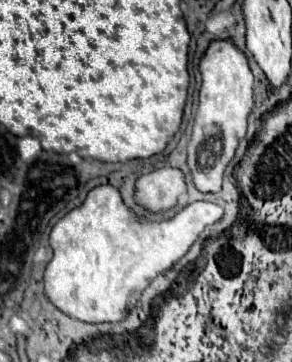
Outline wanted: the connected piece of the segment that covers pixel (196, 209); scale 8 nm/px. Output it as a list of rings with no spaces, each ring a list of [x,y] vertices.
[[[98,185],[88,193],[80,207],[66,213],[50,231],[50,247],[54,251],[54,257],[44,271],[46,295],[56,307],[60,307],[64,313],[80,321],[88,323],[120,321],[138,303],[148,283],[156,275],[168,271],[174,263],[178,263],[188,253],[198,235],[204,231],[204,227],[216,223],[220,217],[222,217],[220,205],[210,201],[194,201],[180,209],[170,219],[148,221],[124,205],[122,195],[114,185]]]

